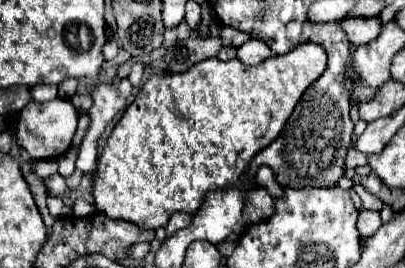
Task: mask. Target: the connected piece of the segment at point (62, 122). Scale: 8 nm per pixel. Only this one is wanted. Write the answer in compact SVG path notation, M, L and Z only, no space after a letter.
M69 99L29 103L19 117L17 133L35 133L41 143L51 143L51 157L63 155L77 131L77 109Z

